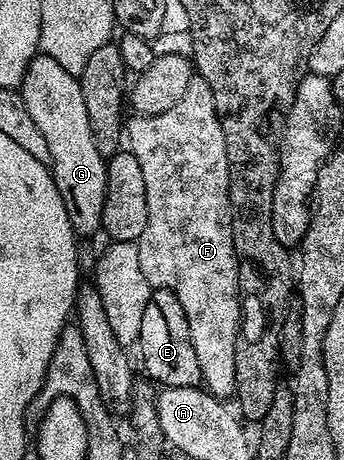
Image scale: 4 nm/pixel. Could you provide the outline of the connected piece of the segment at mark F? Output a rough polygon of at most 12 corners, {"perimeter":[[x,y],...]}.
{"perimeter":[[212,87],[124,125],[151,290],[180,299],[213,397],[242,322]]}

